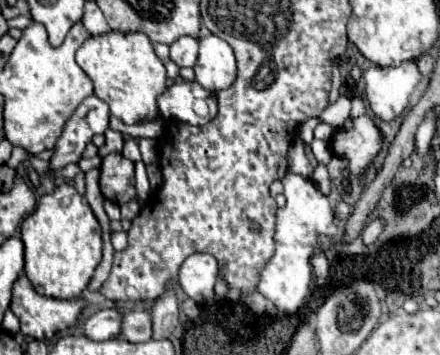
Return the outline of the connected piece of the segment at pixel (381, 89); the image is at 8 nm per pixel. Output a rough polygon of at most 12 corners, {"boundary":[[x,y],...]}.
{"boundary":[[416,61],[370,67],[366,101],[382,121],[410,103],[422,81]]}

